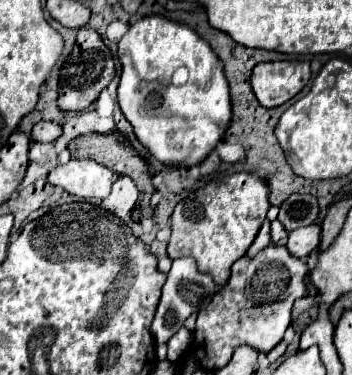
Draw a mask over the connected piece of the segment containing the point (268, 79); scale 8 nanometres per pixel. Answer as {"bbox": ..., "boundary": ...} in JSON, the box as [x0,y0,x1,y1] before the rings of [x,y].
{"bbox":[251,62,309,108],"boundary":[[[263,62],[253,68],[251,86],[263,108],[275,108],[297,96],[309,82],[309,62]]]}

